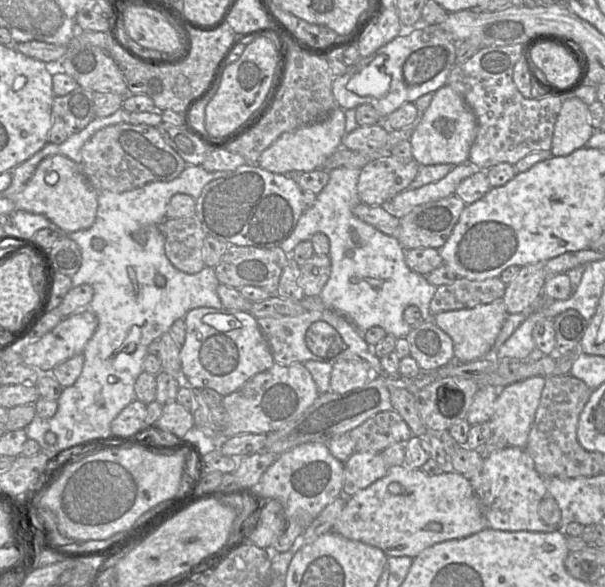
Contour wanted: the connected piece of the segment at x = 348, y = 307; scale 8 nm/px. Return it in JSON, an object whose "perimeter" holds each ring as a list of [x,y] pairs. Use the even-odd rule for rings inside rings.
{"perimeter":[[[338,167],[330,170],[329,181],[317,194],[314,205],[302,213],[293,232],[279,248],[291,255],[300,242],[310,241],[317,233],[325,234],[330,243],[328,255],[331,262],[331,273],[319,295],[321,301],[328,309],[343,315],[360,332],[365,332],[373,326],[379,326],[387,334],[396,338],[406,337],[412,329],[417,328],[423,322],[432,321],[430,302],[437,286],[429,283],[424,275],[408,267],[405,261],[405,249],[398,239],[382,233],[353,214],[353,209],[361,203],[357,192],[359,175],[360,168],[356,167]],[[410,305],[417,306],[421,312],[421,317],[414,324],[408,324],[403,318],[405,308]]]}

